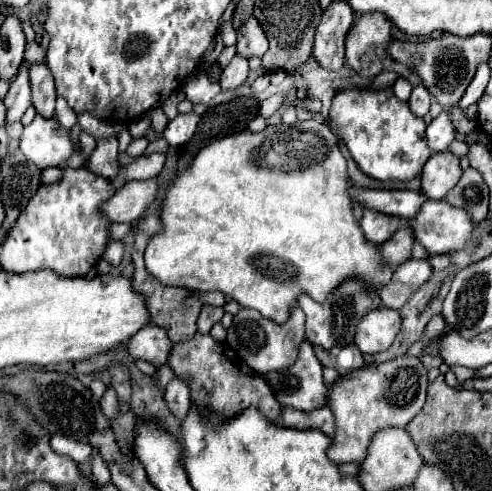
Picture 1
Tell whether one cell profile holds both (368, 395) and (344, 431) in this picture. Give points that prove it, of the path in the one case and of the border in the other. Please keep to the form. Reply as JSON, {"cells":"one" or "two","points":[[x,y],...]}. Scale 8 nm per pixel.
{"cells":"one","points":[[343,416]]}

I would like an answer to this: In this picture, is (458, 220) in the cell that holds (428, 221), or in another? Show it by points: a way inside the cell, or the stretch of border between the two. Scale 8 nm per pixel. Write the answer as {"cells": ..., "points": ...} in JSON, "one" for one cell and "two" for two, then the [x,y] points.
{"cells":"one","points":[[445,220]]}

